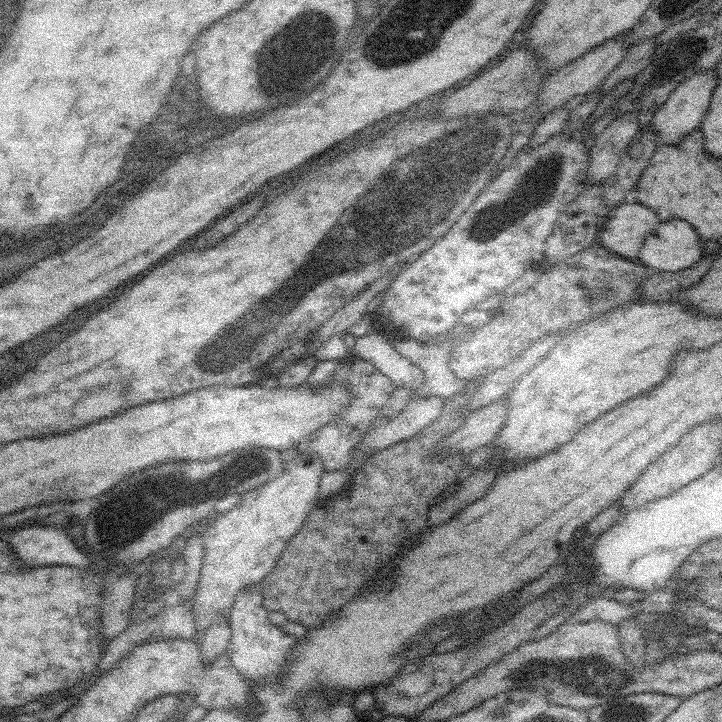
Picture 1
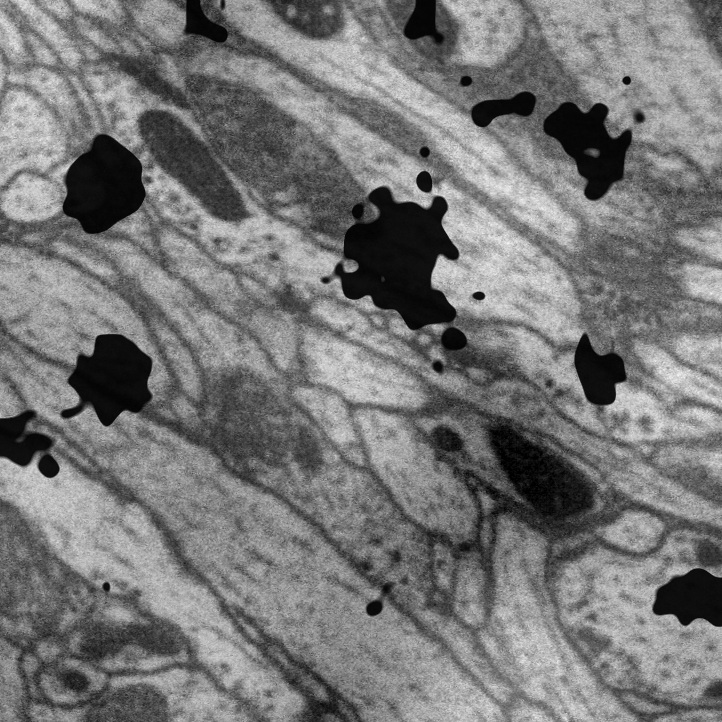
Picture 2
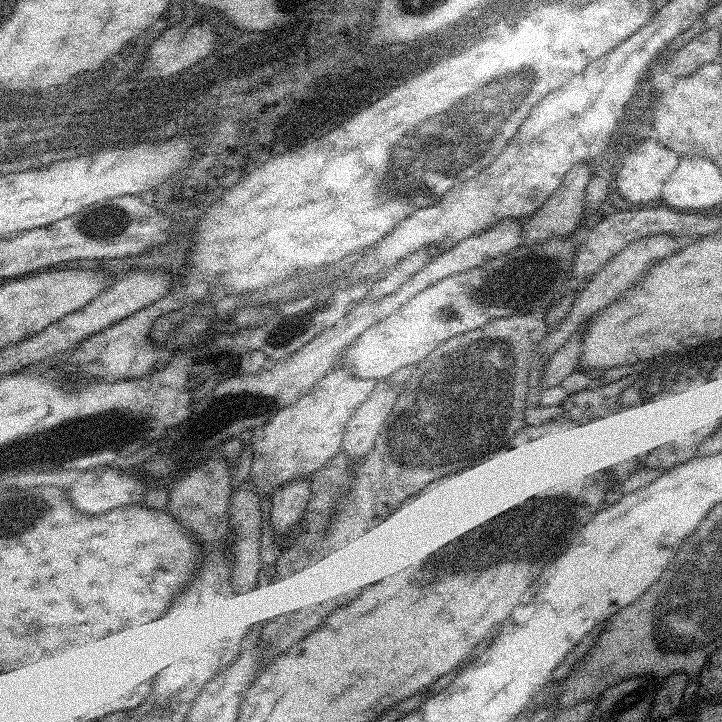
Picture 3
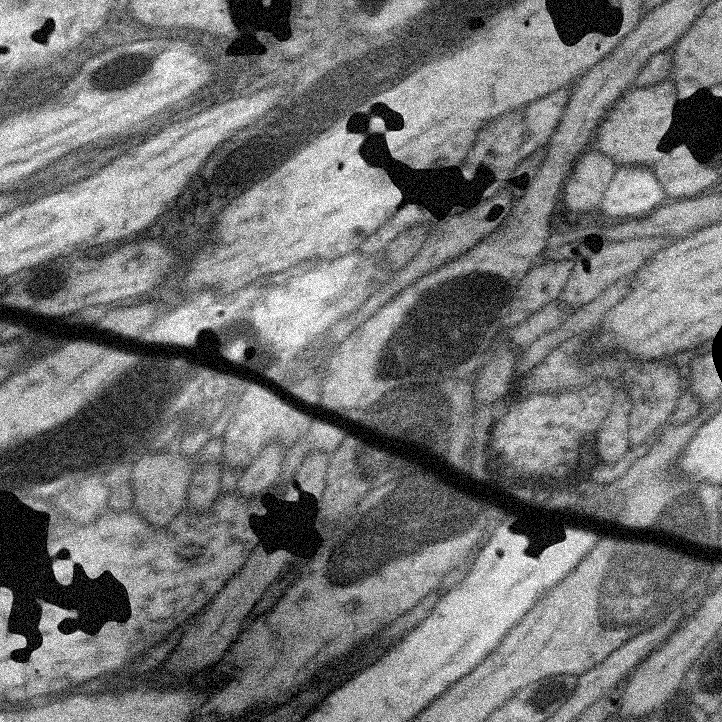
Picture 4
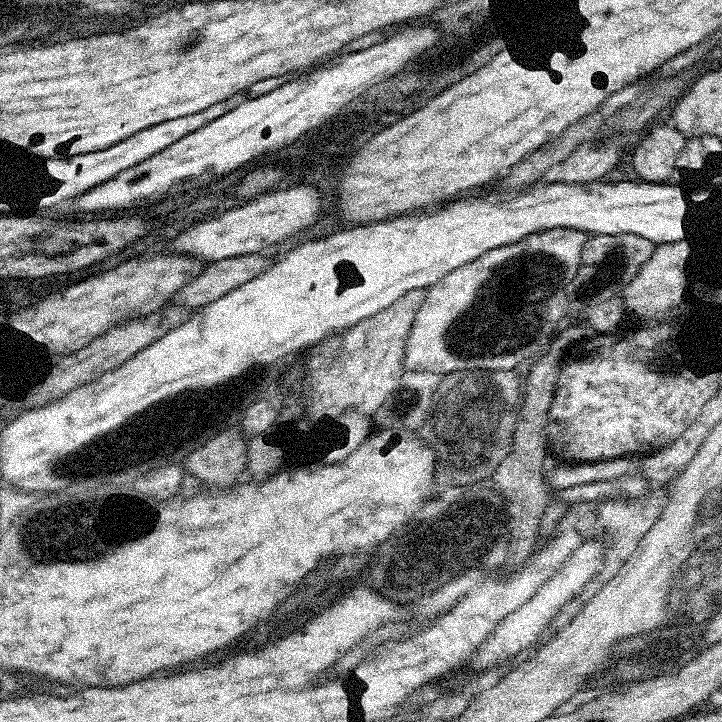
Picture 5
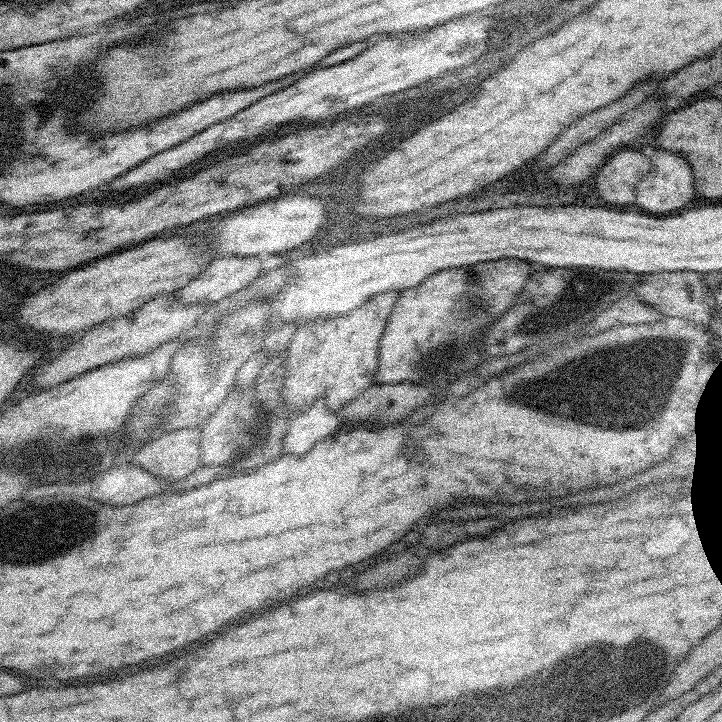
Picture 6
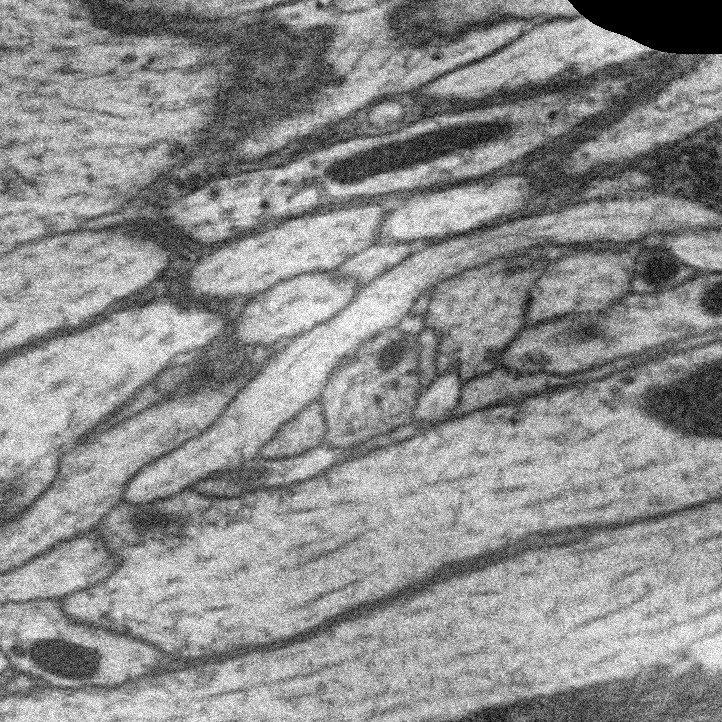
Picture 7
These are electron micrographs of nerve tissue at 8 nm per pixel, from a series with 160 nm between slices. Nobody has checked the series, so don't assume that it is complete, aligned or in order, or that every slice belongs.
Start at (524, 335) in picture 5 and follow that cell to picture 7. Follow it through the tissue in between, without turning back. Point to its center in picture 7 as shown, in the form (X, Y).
(584, 280)

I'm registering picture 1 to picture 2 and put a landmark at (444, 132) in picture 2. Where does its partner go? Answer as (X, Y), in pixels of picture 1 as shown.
(272, 148)

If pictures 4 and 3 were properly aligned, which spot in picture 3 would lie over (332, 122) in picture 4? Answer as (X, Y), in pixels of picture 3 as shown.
(396, 92)

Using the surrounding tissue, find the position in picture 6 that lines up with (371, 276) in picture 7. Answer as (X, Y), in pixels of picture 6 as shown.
(249, 281)

